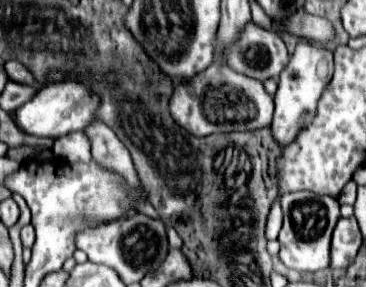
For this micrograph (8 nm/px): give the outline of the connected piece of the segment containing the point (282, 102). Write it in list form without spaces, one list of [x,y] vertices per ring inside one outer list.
[[[298,42],[288,66],[278,76],[278,92],[274,96],[276,112],[272,120],[272,134],[280,146],[294,142],[300,128],[312,122],[312,118],[316,116],[316,102],[324,86],[332,78],[332,70],[332,50],[328,50],[326,46],[316,46],[316,42]]]

